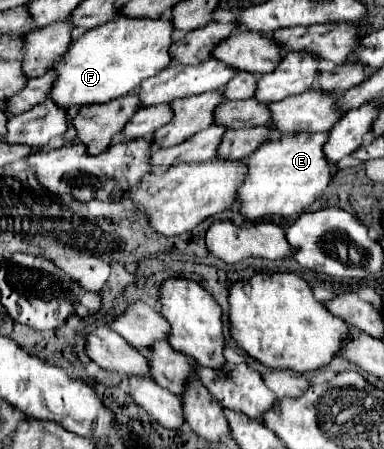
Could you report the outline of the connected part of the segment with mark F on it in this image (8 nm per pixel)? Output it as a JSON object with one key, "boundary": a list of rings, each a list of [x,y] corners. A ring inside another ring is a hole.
{"boundary":[[[114,18],[94,30],[84,32],[78,40],[70,44],[64,58],[52,64],[56,78],[48,92],[48,98],[60,108],[84,106],[84,104],[106,104],[110,100],[122,98],[138,86],[138,82],[158,74],[170,66],[172,58],[168,48],[172,44],[170,20],[134,20],[134,18]]]}

